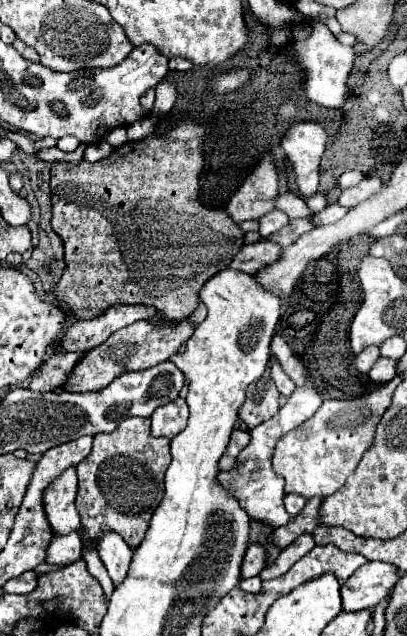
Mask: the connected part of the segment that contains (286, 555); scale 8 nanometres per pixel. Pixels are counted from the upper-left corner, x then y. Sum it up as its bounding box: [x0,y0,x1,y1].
[259,535,315,581]

